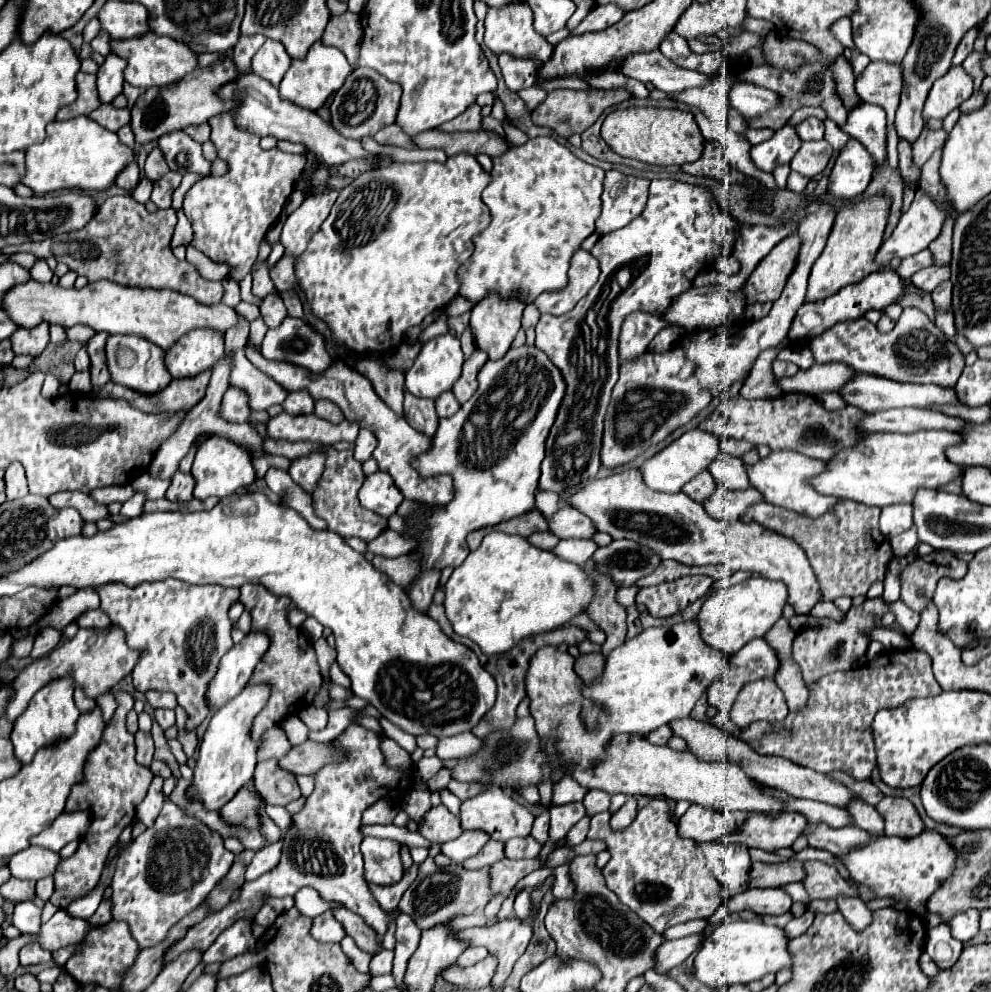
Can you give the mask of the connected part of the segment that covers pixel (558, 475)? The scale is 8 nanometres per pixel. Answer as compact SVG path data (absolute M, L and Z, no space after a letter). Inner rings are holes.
M673 178L653 180L649 188L649 202L645 210L627 226L603 234L595 246L591 248L591 256L597 258L601 274L595 286L589 290L585 298L581 298L575 308L561 316L543 314L537 322L537 340L535 346L543 350L549 360L559 368L565 380L565 396L561 400L557 418L551 426L551 432L545 442L545 460L541 464L539 488L545 492L563 494L571 484L585 482L597 476L601 468L601 436L603 436L603 420L609 406L611 390L619 378L619 328L625 320L625 314L633 310L645 310L649 314L659 314L667 300L677 296L679 292L691 288L693 278L705 268L713 258L723 252L723 246L735 246L739 238L741 224L725 210L719 208L713 192L703 186L693 186L687 182L679 182ZM619 272L627 272L629 278L621 278Z

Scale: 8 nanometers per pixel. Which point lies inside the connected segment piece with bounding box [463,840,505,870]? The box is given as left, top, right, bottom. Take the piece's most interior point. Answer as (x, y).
(492, 852)

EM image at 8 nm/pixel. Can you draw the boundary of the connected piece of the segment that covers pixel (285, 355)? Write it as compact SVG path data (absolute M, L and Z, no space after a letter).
M287 316L279 328L265 334L261 352L271 360L287 360L311 372L323 372L327 364L331 364L325 336L309 322L291 316Z

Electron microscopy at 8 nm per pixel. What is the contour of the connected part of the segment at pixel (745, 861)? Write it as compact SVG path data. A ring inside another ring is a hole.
M703 842L697 846L707 860L707 868L727 888L729 896L739 892L739 888L747 888L747 872L751 868L751 860L745 844Z

